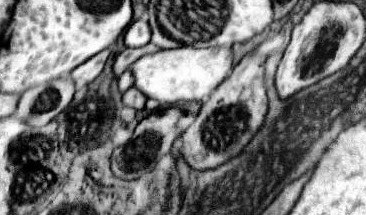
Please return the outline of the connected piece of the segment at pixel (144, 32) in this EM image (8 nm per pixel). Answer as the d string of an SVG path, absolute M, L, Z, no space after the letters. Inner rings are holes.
M134 20L124 32L124 44L130 48L146 46L150 42L150 26L144 20Z

